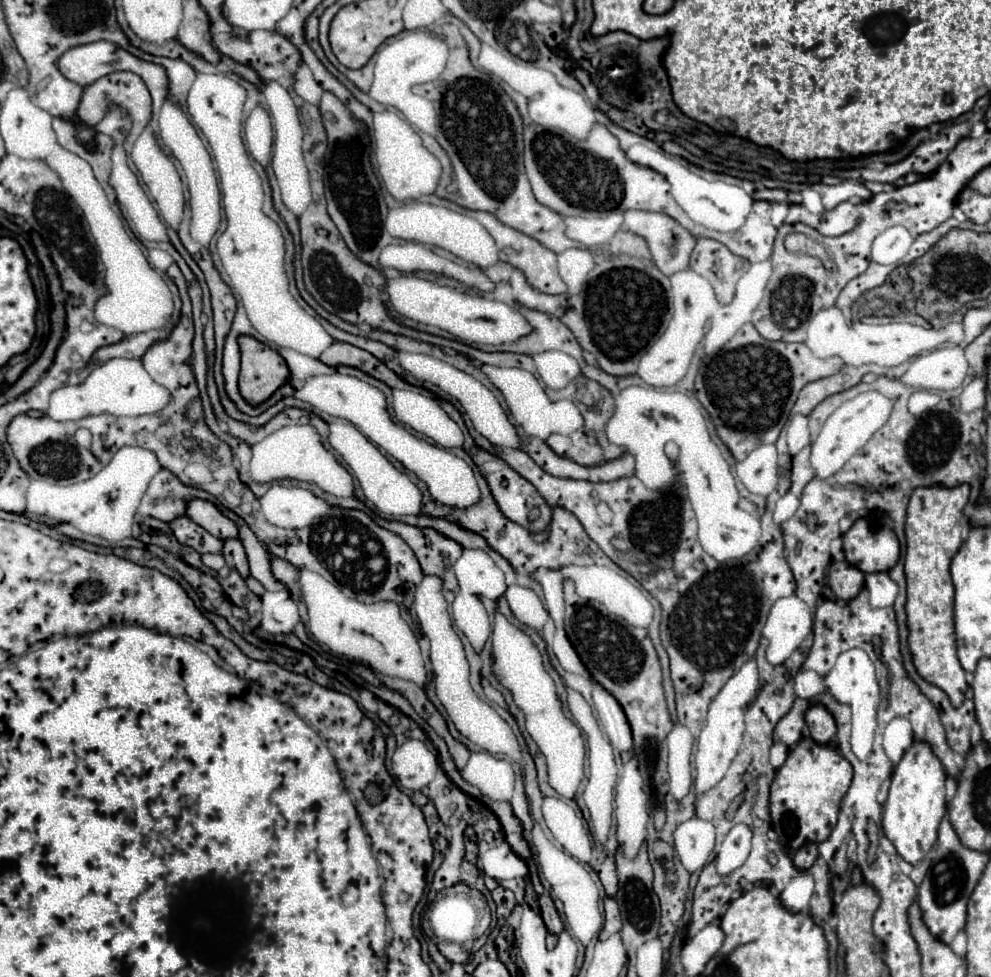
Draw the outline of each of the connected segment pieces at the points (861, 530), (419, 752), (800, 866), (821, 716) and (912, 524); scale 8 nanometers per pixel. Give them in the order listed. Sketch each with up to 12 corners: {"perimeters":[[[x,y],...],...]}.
{"perimeters":[[[881,510],[843,534],[845,560],[863,574],[887,572],[899,542]],[[407,740],[391,762],[397,782],[421,790],[439,770],[421,740]],[[817,844],[795,852],[797,870],[809,870],[817,860]],[[825,706],[805,714],[809,736],[817,744],[831,744],[837,732]],[[969,486],[907,506],[907,626],[917,674],[955,708],[951,558]]]}

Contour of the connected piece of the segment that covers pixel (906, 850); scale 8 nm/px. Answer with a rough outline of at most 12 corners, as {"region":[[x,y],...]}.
{"region":[[917,740],[891,778],[883,834],[909,864],[937,840],[947,774]]}

